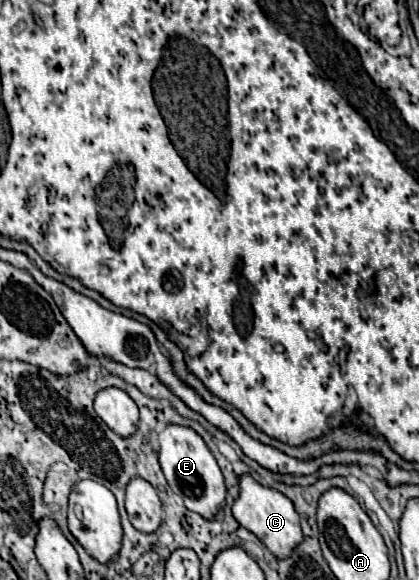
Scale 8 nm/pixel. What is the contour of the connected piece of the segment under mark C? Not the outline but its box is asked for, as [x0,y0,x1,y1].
[232,474,302,558]

